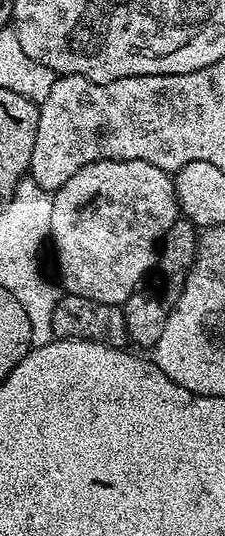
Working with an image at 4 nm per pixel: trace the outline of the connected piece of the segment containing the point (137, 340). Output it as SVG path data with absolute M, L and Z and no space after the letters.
M185 217L178 218L177 221L170 226L168 233L161 241L160 254L156 264L157 270L159 272L162 270L162 275L166 278L167 303L165 303L160 296L143 290L141 293L135 293L122 307L124 321L128 325L128 337L130 338L130 343L133 344L135 348L146 347L146 349L152 349L156 345L156 341L160 341L160 332L164 329L168 304L173 305L184 289L190 267L193 265L194 258L198 252L199 238L199 228L195 227L194 224Z

